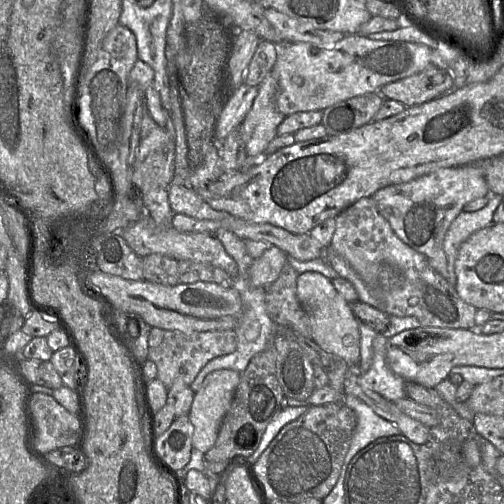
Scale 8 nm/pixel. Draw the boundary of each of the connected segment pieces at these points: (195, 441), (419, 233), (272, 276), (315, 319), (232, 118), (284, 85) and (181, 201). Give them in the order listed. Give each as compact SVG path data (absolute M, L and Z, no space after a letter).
M219 369L206 375L199 390L194 393L188 413L193 426L192 448L196 448L205 454L214 445L222 420L230 408L239 381L240 373L232 369Z
M467 164L440 168L409 182L383 187L372 198L395 234L411 248L424 254L432 268L446 279L447 257L443 241L447 230L467 203L489 195L481 166Z
M271 246L249 267L249 278L254 287L268 287L279 277L288 255L276 246Z
M305 272L297 278L296 293L309 316L312 340L322 350L340 357L347 364L359 364L359 321L352 312L351 304L337 292L332 281L318 272Z
M242 83L234 90L229 101L218 109L215 126L215 140L224 140L230 132L238 129L252 107L258 94L258 86Z
M346 34L331 48L320 48L307 42L294 42L278 47L279 55L272 69L277 80L276 107L286 116L300 111L322 111L349 98L379 91L383 85L419 73L430 64L443 69L449 67L437 50L427 45L403 41L373 40L359 34Z
M170 185L169 203L174 214L184 214L198 220L220 221L230 214L213 209L188 185Z

